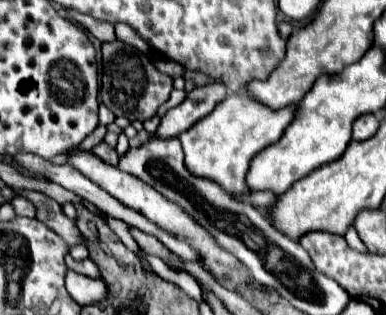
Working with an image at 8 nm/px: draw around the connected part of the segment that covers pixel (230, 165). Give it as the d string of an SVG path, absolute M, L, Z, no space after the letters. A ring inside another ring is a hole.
M245 92L229 94L223 102L215 106L215 110L209 116L193 124L193 128L189 128L185 136L179 136L183 144L183 152L185 152L185 166L193 174L221 184L227 192L235 196L251 194L245 182L251 158L281 138L289 122L295 118L295 110L297 110L297 104L273 110L253 100Z

